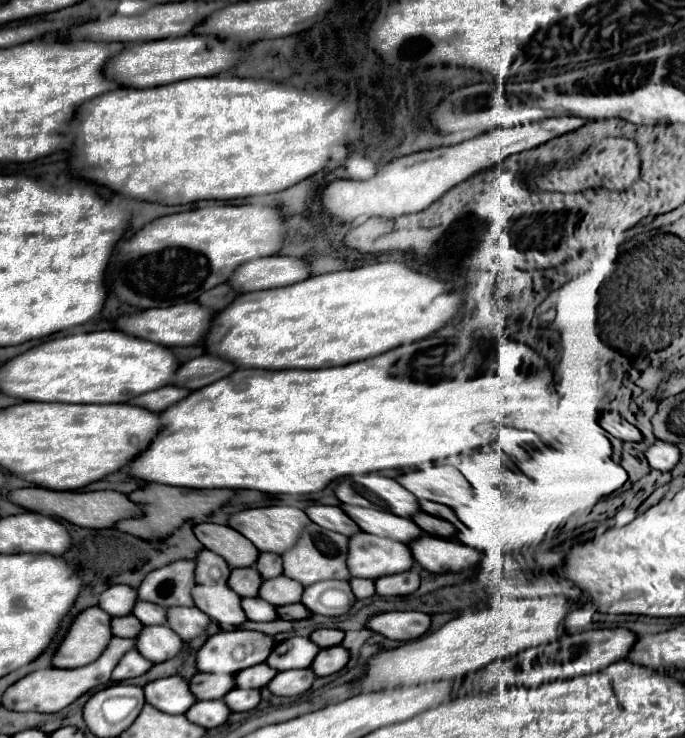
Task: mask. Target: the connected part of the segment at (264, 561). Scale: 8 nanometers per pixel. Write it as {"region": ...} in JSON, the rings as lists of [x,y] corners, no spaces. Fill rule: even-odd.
{"region":[[[260,554],[256,560],[256,568],[264,580],[276,578],[282,574],[282,558],[278,554]]]}

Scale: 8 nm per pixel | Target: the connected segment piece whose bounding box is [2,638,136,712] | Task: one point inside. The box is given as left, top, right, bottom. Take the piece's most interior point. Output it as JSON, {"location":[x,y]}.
{"location":[50,690]}

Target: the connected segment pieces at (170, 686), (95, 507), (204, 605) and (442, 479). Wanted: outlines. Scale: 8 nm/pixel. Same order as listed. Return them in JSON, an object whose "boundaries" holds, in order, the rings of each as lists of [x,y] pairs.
{"boundaries":[[[[182,676],[160,678],[144,686],[146,702],[166,714],[186,714],[188,708],[196,702],[196,696],[190,694],[188,680]]],[[[40,486],[32,488],[22,488],[10,492],[10,500],[32,510],[32,512],[42,512],[48,516],[58,516],[68,520],[70,524],[84,526],[84,528],[112,528],[116,526],[116,520],[120,520],[126,514],[140,512],[140,506],[134,504],[126,494],[114,492],[114,490],[100,490],[100,492],[58,492],[58,490],[48,490]]],[[[212,584],[212,586],[194,586],[194,604],[206,612],[212,620],[228,626],[240,626],[248,618],[240,606],[240,596],[228,588],[226,584]]],[[[448,464],[412,470],[396,478],[404,488],[424,500],[440,502],[450,508],[468,506],[474,502],[474,488],[464,474]]]]}

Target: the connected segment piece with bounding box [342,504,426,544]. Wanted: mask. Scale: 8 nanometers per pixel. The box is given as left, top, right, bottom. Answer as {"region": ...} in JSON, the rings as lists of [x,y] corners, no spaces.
{"region":[[[342,504],[342,508],[368,534],[398,540],[402,544],[410,544],[416,538],[426,536],[426,532],[418,524],[414,524],[414,520],[410,520],[410,518],[400,518],[400,516],[390,514],[390,512],[372,510],[372,508],[366,510],[366,508],[348,506],[348,504]]]}

